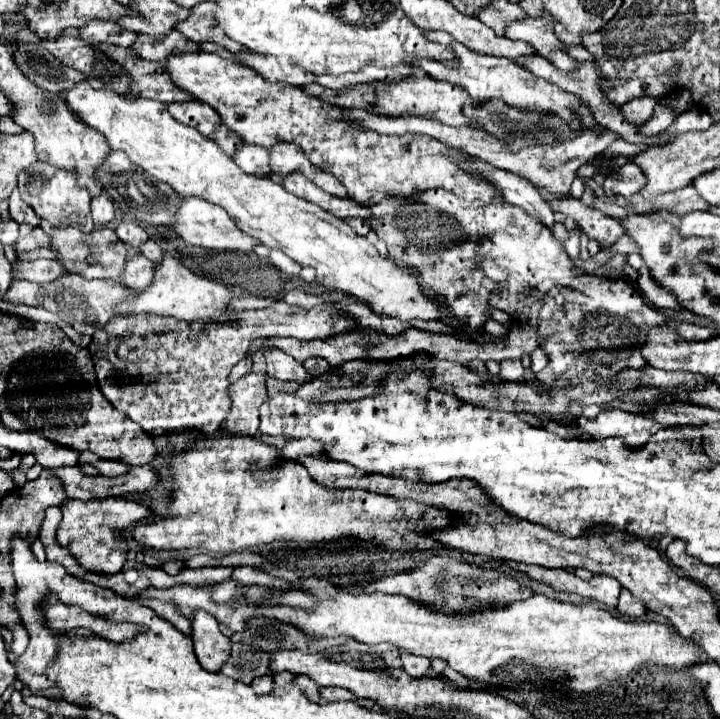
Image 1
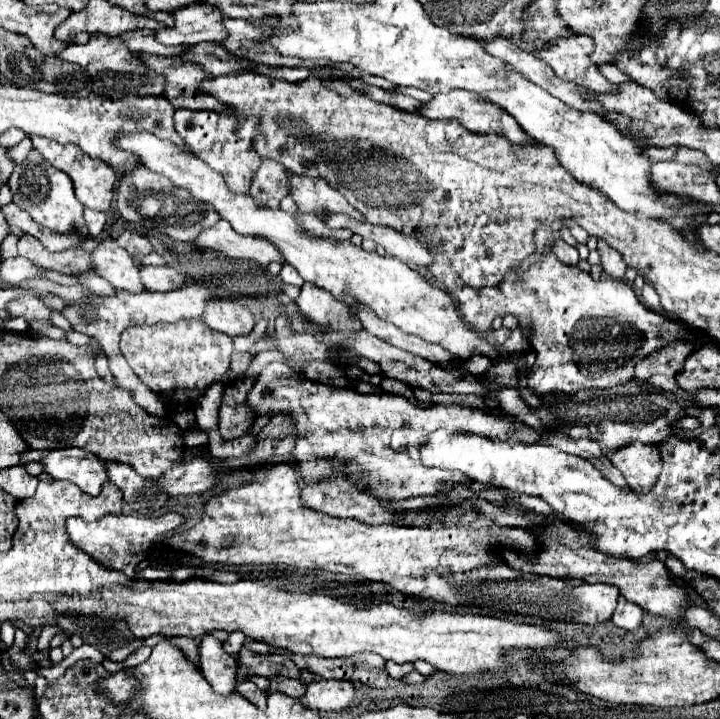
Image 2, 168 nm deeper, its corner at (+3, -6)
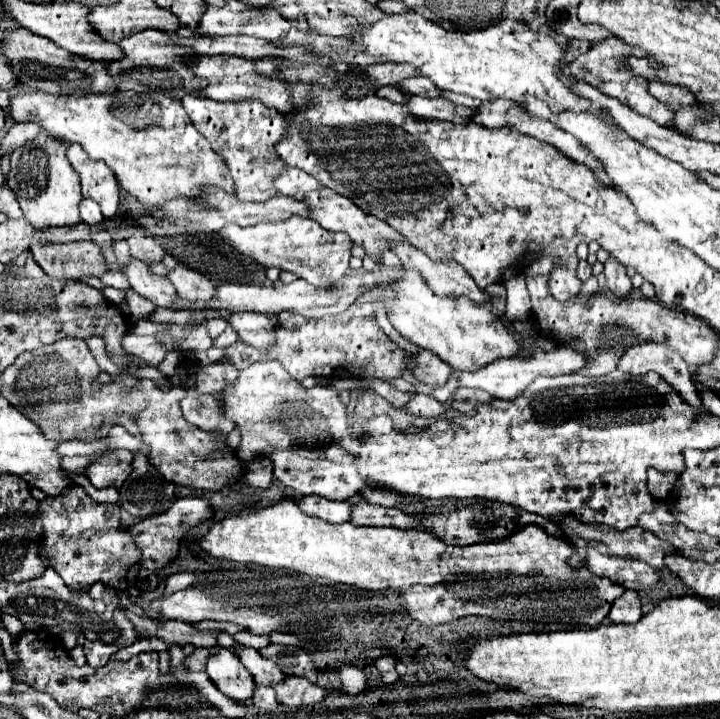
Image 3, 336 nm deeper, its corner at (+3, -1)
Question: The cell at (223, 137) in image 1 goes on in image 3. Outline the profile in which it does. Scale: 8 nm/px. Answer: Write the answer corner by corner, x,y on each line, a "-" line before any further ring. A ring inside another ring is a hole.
185,95
181,99
191,123
209,139
213,151
221,155
231,171
235,195
241,201
267,201
277,195
273,177
281,173
285,163
273,153
273,145
285,137
285,121
277,109
265,107
261,101
217,103
205,97

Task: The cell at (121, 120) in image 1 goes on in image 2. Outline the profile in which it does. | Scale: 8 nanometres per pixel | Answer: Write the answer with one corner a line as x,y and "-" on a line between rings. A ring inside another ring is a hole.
139,132
133,136
117,138
117,146
121,150
139,154
149,170
169,178
179,188
187,188
197,200
215,206
221,218
225,218
235,232
263,236
271,240
281,250
285,260
301,274
303,280
325,288
339,300
347,304
351,304
353,300
363,302
381,320
395,324
405,334
415,334
427,342
439,344
457,360
467,360
471,354
483,354
489,358
499,356
497,346
481,338
471,326
463,322
455,308
455,300
445,288
435,282
429,282
421,272
409,268
401,260
391,256
379,256
377,252
365,252
363,248
353,246
351,240
317,238
305,232
301,224
295,222
295,216
291,212
259,208
257,200
253,200
251,196
237,196
229,192
219,172
209,168
209,164
205,164
191,152
177,152
177,148
173,148
169,140
159,140
149,132

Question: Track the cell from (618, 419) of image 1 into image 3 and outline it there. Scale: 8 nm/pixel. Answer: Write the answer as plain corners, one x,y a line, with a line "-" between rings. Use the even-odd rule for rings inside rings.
651,471
649,479
647,479
647,489
655,499
663,499
663,497
667,497
667,493
669,493
673,483
675,483
673,473
661,475
661,471

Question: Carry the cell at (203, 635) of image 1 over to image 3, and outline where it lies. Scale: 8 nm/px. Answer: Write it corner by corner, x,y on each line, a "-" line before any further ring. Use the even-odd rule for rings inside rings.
219,649
217,653
211,653
205,671
215,687
227,697
235,701
245,701
253,695
253,677
233,651

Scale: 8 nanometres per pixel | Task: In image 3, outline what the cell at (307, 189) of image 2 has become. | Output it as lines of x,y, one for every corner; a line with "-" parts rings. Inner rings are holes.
321,187
321,189
317,189
317,191
311,191
309,195
305,195
303,203
309,207
309,217
311,217
313,221
317,221
323,229
349,233
349,237
351,237
355,243
363,245
365,251
367,251
367,255
369,255
369,257
375,257
377,261
379,261
381,249
387,249
387,241
391,241
391,239
401,239
401,235
399,235
393,227
389,227
385,221
381,221
381,219
377,219
377,217
373,217
373,215
363,213
351,199
345,199
345,197
337,195
335,191
329,191
329,187

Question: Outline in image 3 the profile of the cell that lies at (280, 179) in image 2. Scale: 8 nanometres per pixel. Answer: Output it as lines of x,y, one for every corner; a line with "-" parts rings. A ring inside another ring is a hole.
289,165
281,171
281,175
277,175
277,179
273,179
273,185
277,187
279,195
289,195
289,197
295,197
297,193
309,193
313,189
323,187
317,179
309,177
305,171
297,167
289,167

